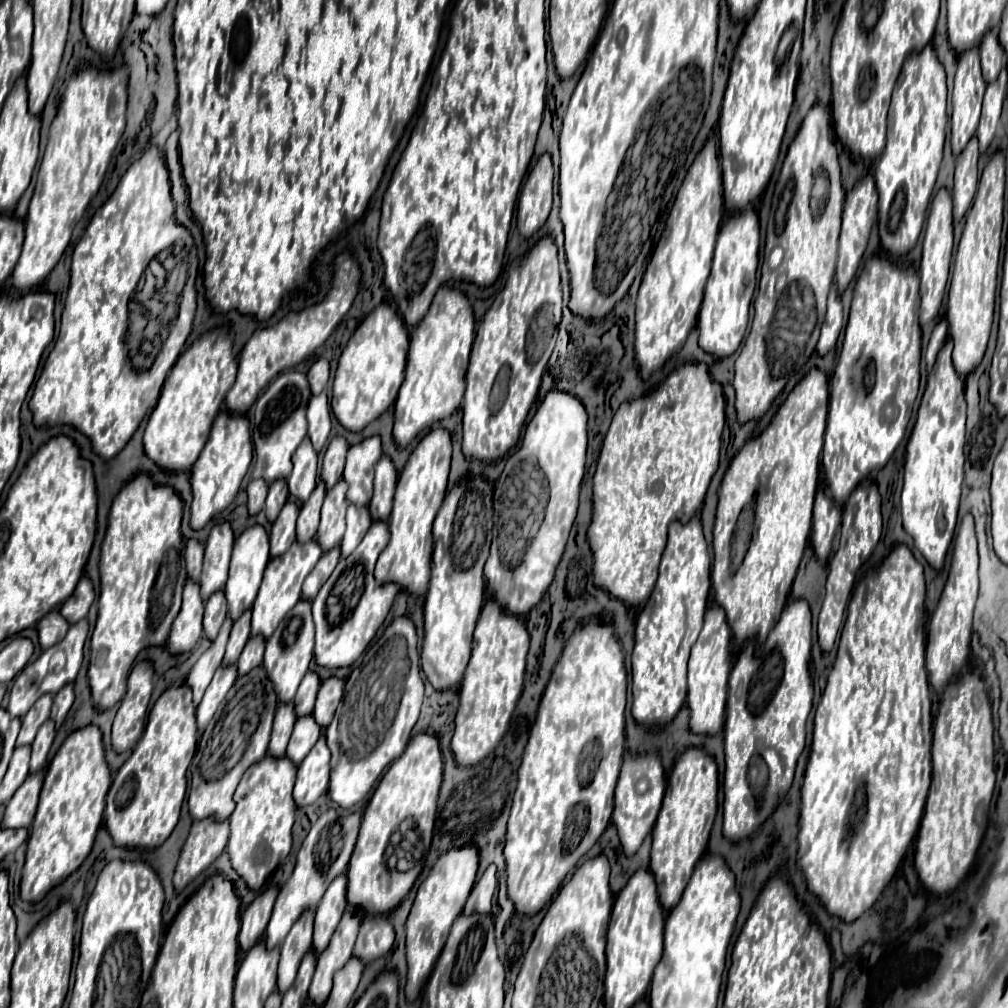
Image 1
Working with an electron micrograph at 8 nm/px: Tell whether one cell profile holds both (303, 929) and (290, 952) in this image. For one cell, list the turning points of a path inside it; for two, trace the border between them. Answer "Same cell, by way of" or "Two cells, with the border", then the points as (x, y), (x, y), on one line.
Same cell, by way of (290, 938)

